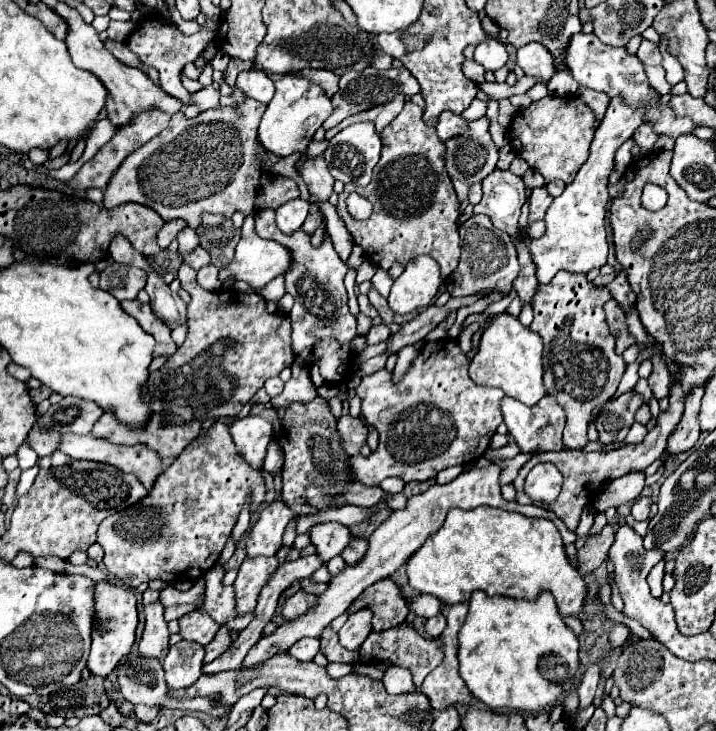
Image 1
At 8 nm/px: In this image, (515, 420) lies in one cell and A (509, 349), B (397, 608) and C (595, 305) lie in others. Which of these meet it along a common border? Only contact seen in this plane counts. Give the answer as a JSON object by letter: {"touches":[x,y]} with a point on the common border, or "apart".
{"A":{"touches":[522,402]},"B":"apart","C":{"touches":[565,416]}}

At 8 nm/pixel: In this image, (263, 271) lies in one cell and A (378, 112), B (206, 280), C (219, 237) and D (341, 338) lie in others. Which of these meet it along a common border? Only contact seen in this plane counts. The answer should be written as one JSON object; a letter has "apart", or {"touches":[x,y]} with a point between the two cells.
{"A":"apart","B":{"touches":[219,279]},"C":{"touches":[235,249]},"D":{"touches":[272,241]}}

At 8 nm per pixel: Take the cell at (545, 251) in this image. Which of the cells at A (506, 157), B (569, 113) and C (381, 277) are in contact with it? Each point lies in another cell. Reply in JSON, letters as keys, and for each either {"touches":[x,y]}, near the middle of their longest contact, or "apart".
{"A":"apart","B":{"touches":[587,158]},"C":"apart"}

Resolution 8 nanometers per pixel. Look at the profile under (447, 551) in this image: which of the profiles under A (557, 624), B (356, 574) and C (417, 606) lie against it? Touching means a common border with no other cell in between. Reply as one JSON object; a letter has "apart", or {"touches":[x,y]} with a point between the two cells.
{"A":{"touches":[520,598]},"B":{"touches":[492,507]},"C":{"touches":[430,595]}}

